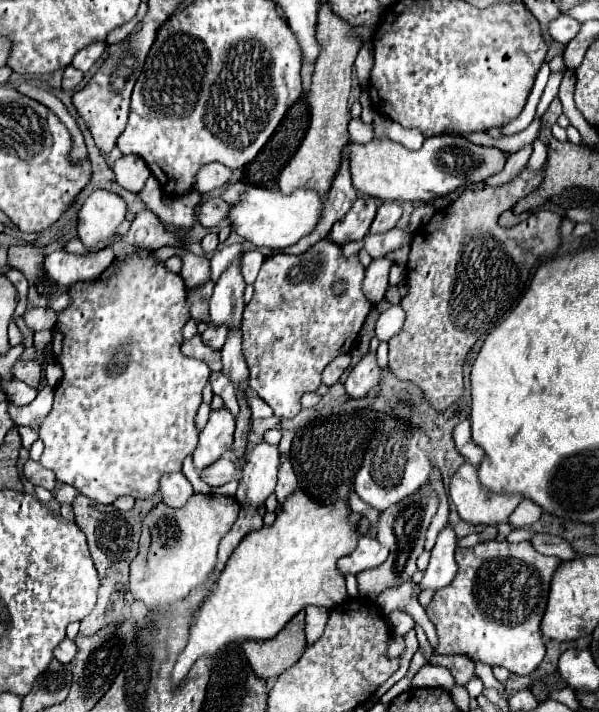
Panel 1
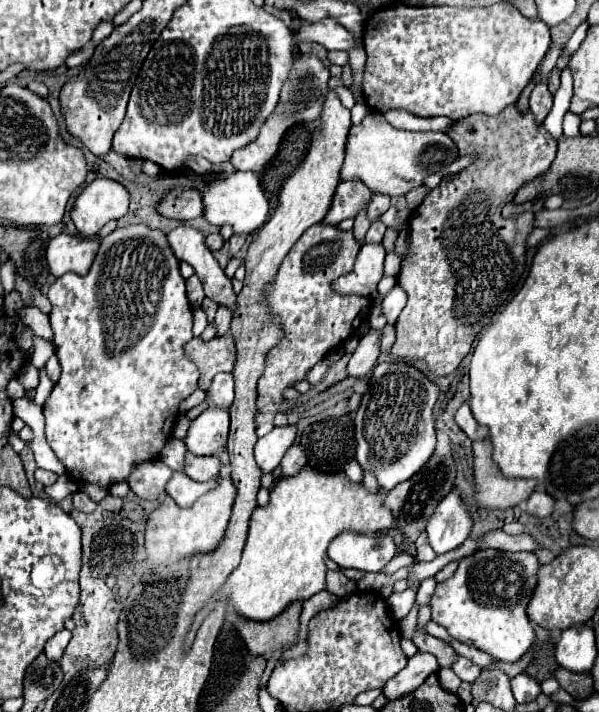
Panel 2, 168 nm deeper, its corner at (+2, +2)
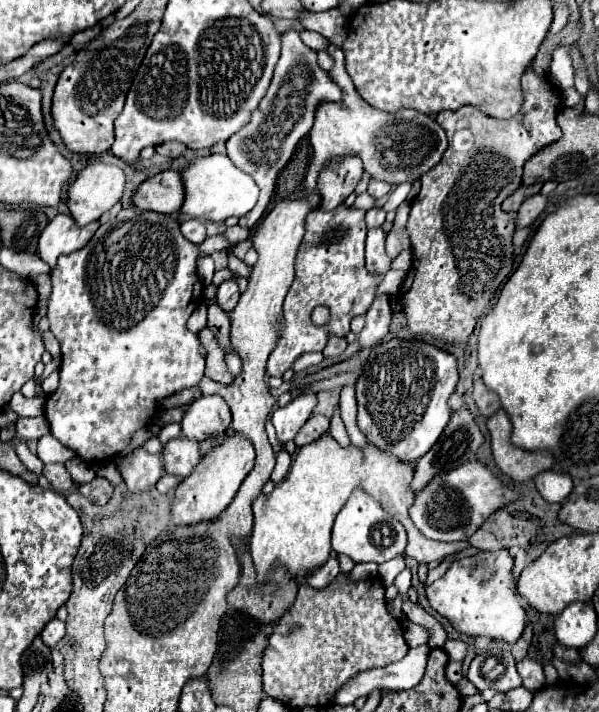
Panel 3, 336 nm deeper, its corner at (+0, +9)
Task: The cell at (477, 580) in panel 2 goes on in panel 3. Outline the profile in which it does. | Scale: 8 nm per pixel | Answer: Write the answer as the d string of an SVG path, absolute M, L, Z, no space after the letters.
M501 548L497 552L477 552L475 556L455 560L439 580L427 586L429 606L445 616L461 634L467 634L471 638L485 636L513 644L521 638L527 618L517 598L513 566L515 560L507 548Z

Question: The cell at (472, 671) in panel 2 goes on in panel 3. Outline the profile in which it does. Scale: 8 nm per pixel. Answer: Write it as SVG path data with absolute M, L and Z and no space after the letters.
M447 640L445 642L445 652L449 656L449 660L453 662L463 662L467 656L467 644L461 640Z

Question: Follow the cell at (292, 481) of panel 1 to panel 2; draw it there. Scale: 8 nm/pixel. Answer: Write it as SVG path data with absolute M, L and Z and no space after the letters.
M293 443L289 447L289 451L285 453L283 461L281 461L281 469L283 469L283 477L295 475L303 465L307 463L307 455L303 451L303 447L299 443Z

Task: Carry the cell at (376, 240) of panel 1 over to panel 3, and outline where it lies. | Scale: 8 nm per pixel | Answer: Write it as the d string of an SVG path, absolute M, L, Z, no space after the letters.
M375 208L367 212L367 228L379 228L385 222L385 210Z

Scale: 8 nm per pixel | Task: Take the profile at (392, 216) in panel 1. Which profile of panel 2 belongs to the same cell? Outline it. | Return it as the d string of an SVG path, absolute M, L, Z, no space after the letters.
M373 193L371 201L369 201L369 207L367 207L367 217L369 221L377 221L381 213L385 213L389 209L389 197L387 195L379 195L379 193Z

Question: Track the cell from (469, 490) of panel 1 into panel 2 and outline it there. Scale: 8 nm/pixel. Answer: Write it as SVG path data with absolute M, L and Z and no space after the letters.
M491 439L473 443L475 499L485 509L507 509L525 501L537 487L537 479L509 479L491 459Z

